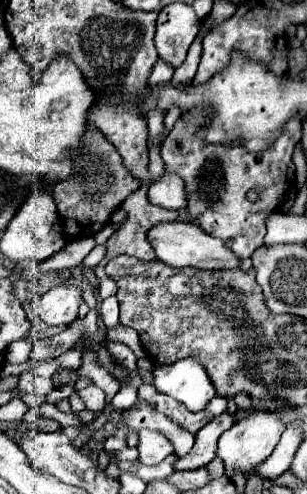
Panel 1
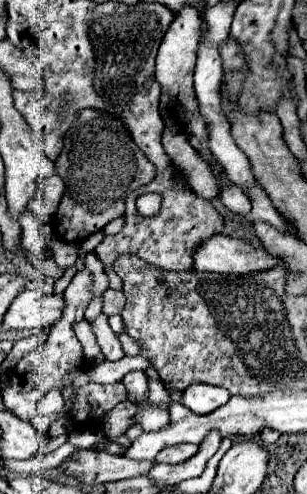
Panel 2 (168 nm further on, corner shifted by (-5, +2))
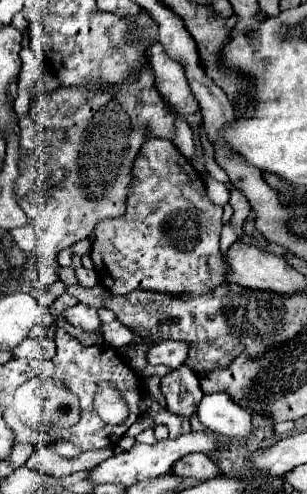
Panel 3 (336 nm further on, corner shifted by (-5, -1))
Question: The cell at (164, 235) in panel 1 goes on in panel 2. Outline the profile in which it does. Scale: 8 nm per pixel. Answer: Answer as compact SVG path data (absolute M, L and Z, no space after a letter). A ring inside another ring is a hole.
M212 235L208 241L202 241L192 255L192 267L198 271L212 271L212 273L226 273L226 275L246 275L254 271L266 271L276 267L280 261L266 253L266 249L254 249L252 245L244 243L242 239L226 237L226 235Z

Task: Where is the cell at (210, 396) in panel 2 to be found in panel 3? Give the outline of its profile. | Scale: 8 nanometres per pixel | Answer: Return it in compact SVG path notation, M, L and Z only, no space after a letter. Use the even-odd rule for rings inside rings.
M228 394L204 396L198 406L200 422L214 434L248 440L252 436L252 414L240 408Z

